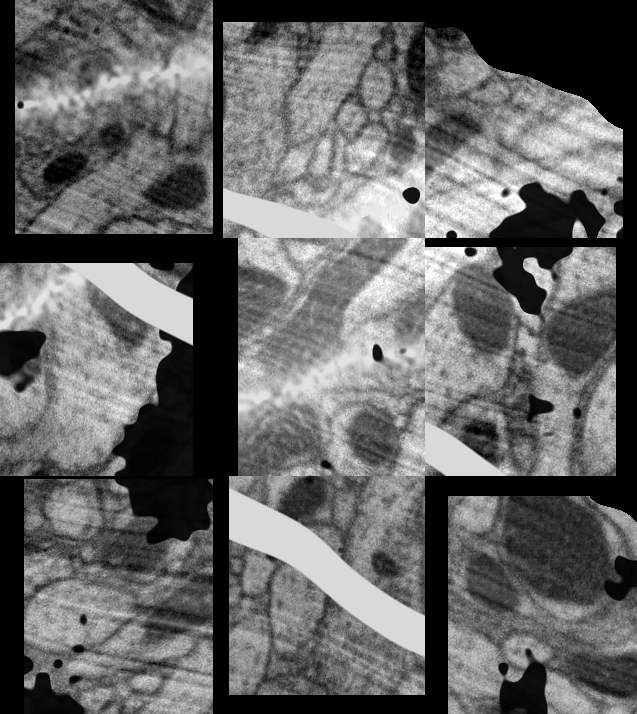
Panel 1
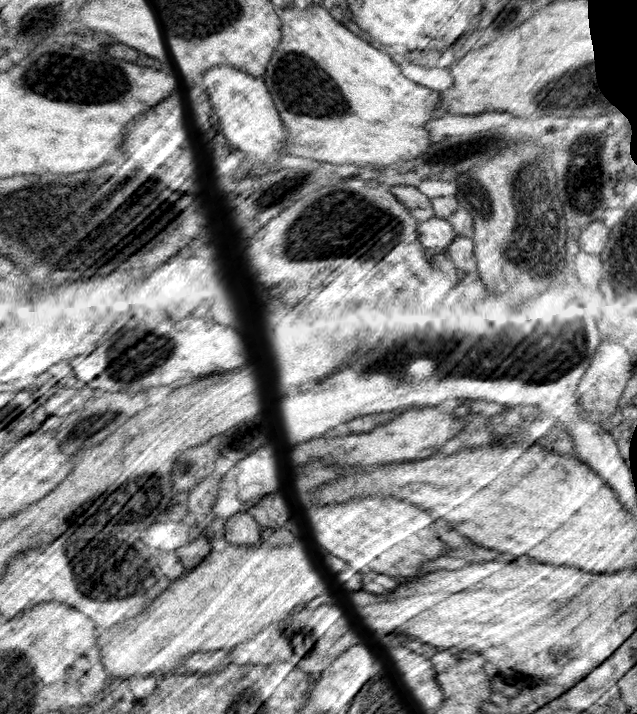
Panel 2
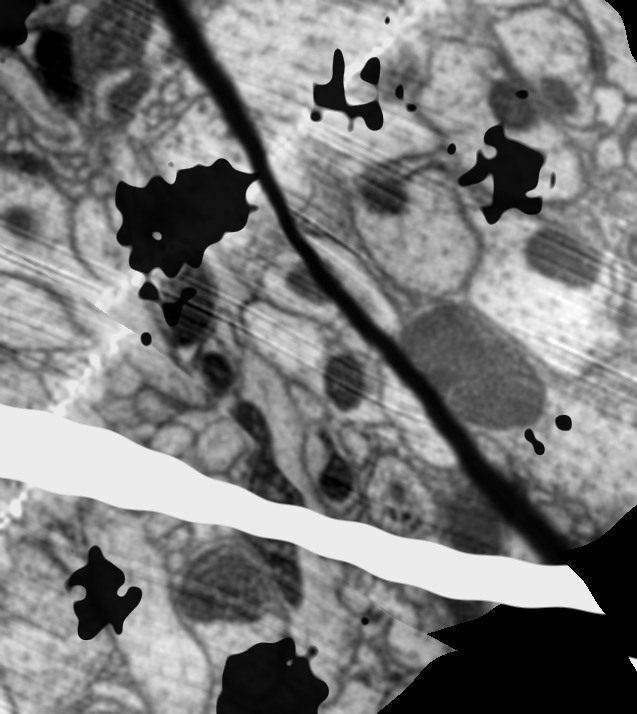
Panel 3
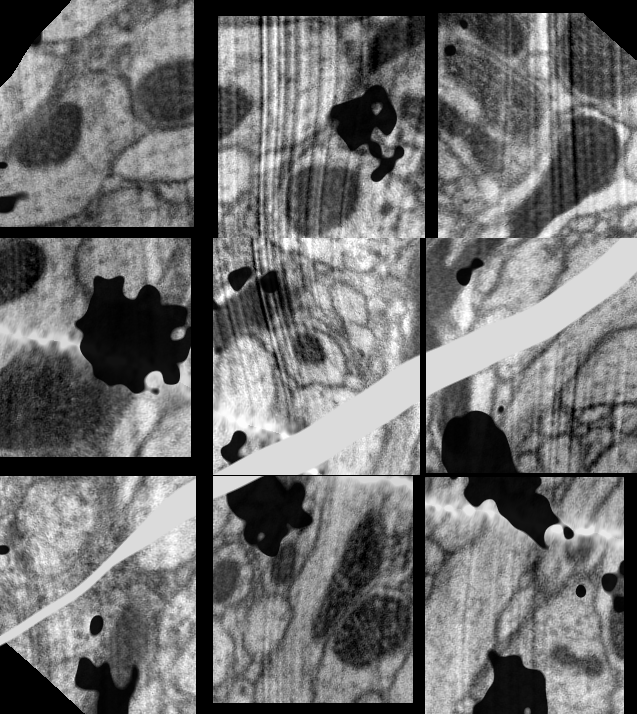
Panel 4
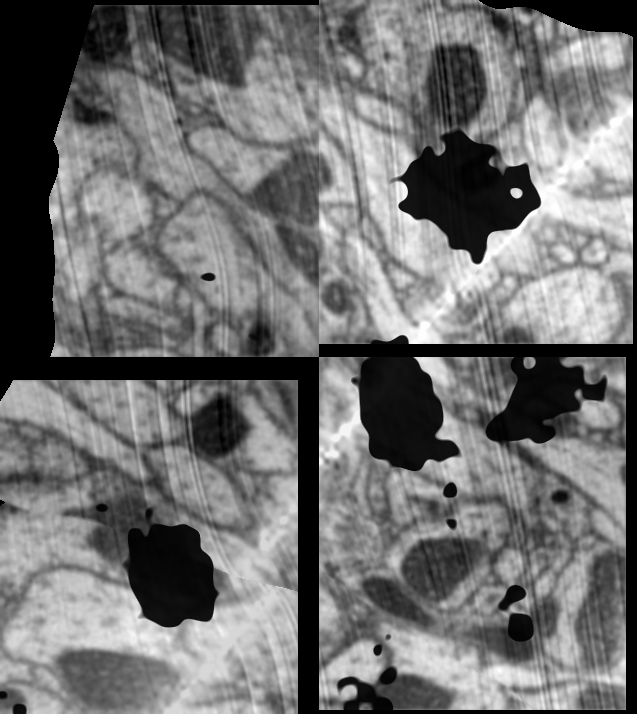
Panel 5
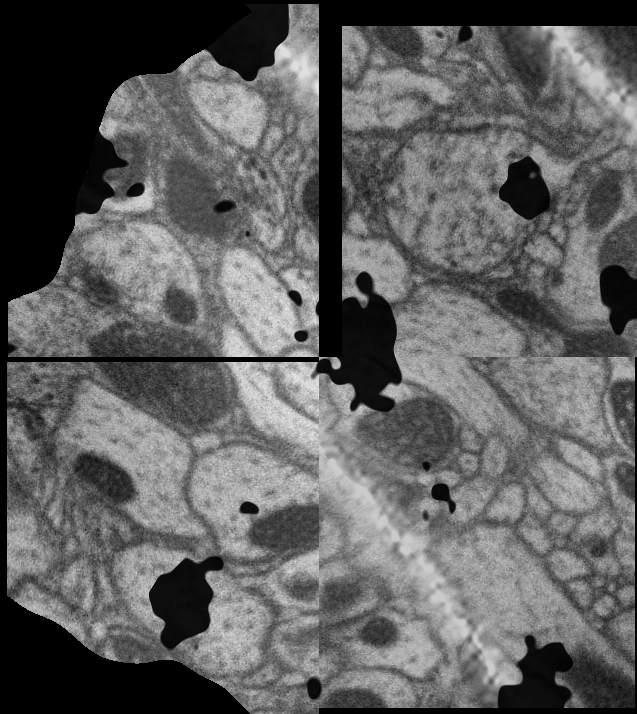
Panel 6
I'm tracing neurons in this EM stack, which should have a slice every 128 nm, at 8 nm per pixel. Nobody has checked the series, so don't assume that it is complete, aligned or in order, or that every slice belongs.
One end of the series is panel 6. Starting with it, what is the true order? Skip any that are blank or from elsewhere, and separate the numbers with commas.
6, 3, 4, 2, 5, 1

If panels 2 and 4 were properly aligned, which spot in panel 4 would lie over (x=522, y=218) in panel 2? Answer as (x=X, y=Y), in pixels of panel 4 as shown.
(x=471, y=89)

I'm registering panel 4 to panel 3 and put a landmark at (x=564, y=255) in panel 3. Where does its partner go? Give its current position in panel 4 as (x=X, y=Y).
(x=12, y=269)

